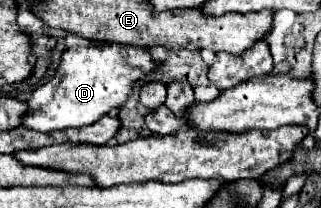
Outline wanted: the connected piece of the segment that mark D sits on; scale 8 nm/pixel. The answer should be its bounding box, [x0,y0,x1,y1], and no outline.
[23,45,157,131]

